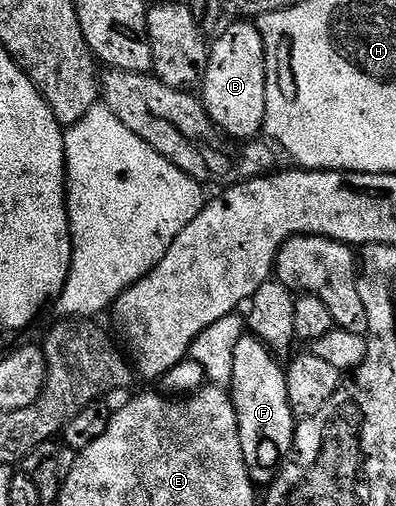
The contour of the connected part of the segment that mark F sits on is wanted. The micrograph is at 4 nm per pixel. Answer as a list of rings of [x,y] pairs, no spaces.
[[[245,333],[235,347],[233,384],[231,386],[233,407],[237,411],[239,441],[243,445],[243,461],[247,465],[249,480],[261,489],[268,488],[277,480],[281,464],[289,458],[289,453],[293,450],[295,430],[295,420],[287,401],[286,368],[277,364],[277,359],[273,354],[274,352],[255,335]]]

